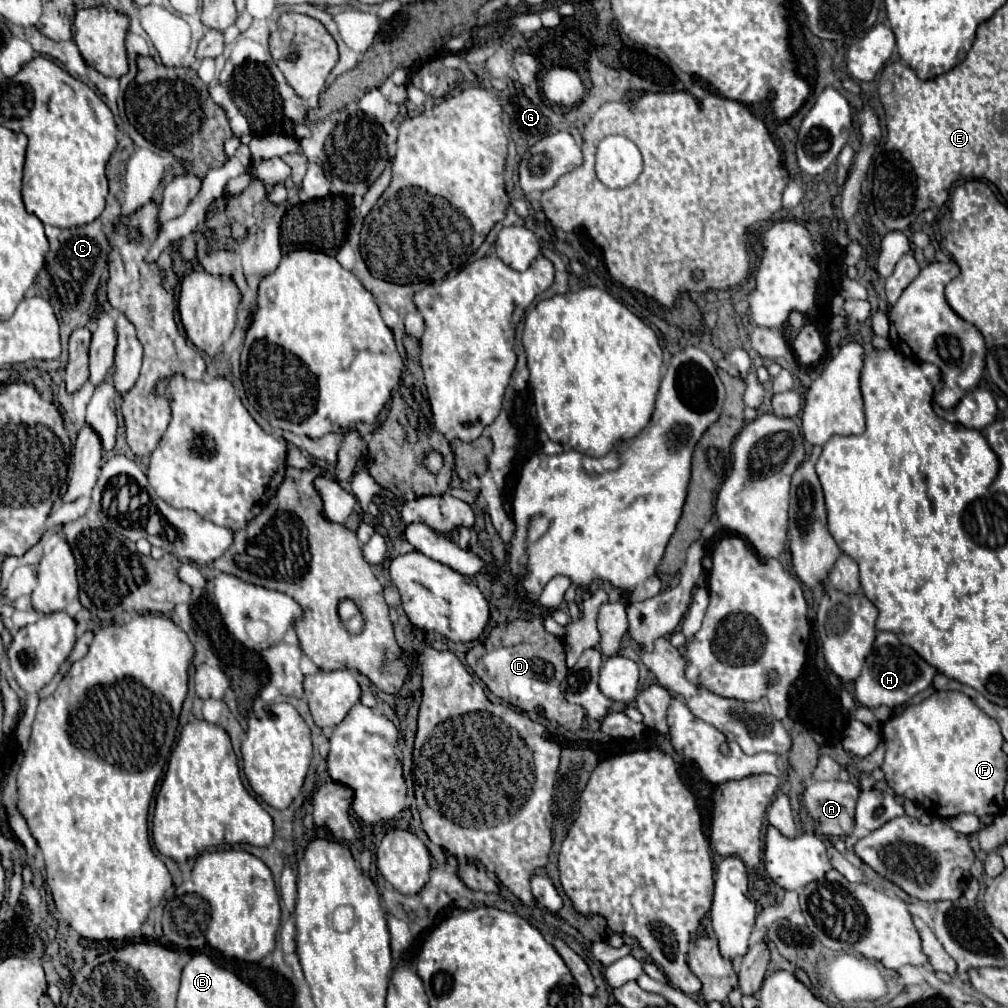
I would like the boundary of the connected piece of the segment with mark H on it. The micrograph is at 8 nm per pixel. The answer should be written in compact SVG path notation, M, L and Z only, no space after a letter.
M878 631L876 633L876 641L874 647L870 651L870 655L864 661L864 669L860 673L860 677L856 679L856 687L854 687L854 697L860 705L864 707L878 707L878 705L886 705L886 707L896 707L896 705L904 705L908 703L914 695L922 693L924 689L928 689L928 685L932 683L932 677L936 675L936 669L930 667L916 651L912 651L908 645L900 643L900 639L894 633L886 633L886 631Z

